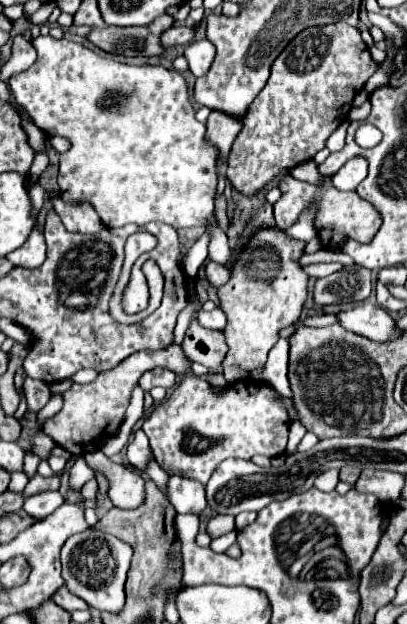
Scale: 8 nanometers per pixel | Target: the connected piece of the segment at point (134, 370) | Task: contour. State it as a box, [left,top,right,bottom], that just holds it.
[43,344,191,456]

